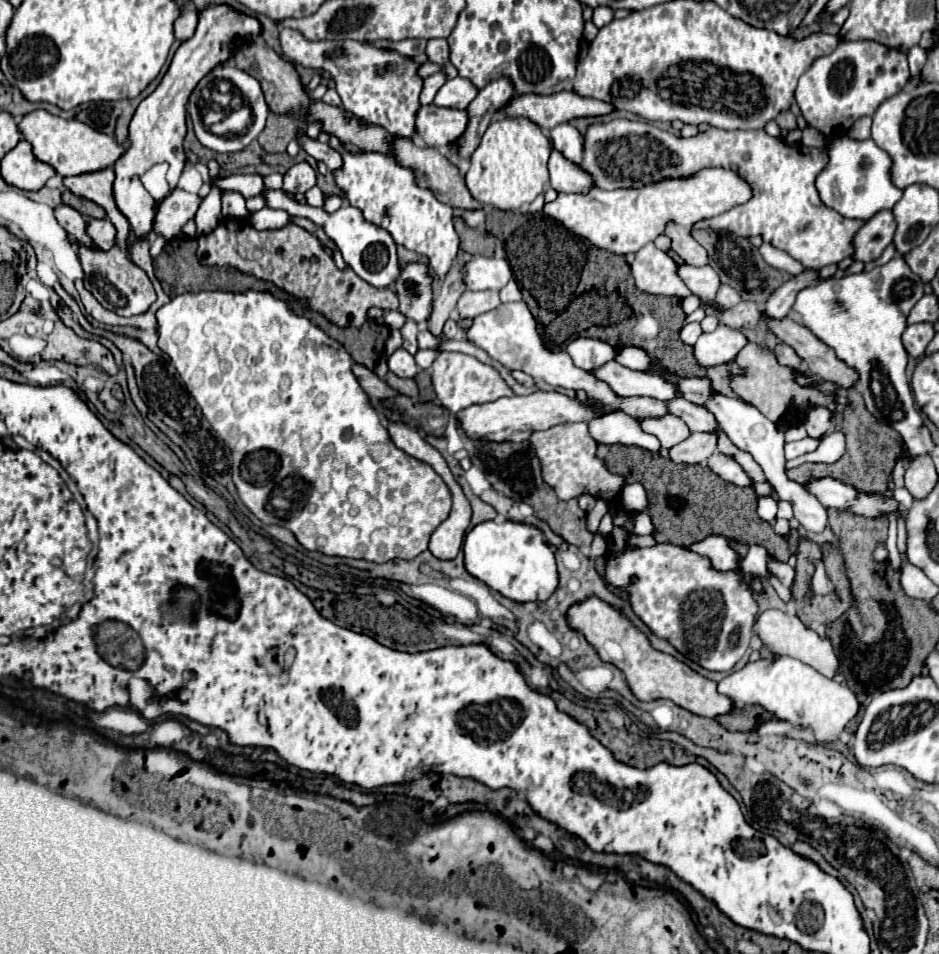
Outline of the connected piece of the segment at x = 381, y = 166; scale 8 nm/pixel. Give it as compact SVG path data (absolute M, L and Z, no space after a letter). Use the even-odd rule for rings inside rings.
M330 137L330 145L338 149L344 159L342 169L334 171L334 179L342 193L346 193L348 203L362 209L368 221L382 225L398 245L426 255L430 267L442 283L460 247L460 239L452 223L452 207L440 203L428 189L418 187L412 171L400 167L390 153L354 155L348 153L336 137Z

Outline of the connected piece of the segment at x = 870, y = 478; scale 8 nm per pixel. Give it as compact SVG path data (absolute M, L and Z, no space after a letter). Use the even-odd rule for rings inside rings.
M850 387L846 389L846 395L850 399L850 405L844 409L844 421L840 425L840 431L846 435L846 453L836 463L804 463L798 467L788 469L788 477L792 481L806 481L806 477L838 477L840 481L846 481L850 485L858 485L858 489L874 489L874 491L886 491L886 481L892 475L894 463L902 453L902 437L898 437L896 429L890 429L890 425L878 423L878 419L866 411L862 395Z

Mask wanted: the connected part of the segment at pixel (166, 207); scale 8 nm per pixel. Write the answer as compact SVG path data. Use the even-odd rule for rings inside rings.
M176 187L168 197L164 197L158 203L152 231L164 237L166 241L174 239L180 233L180 229L196 215L200 201L202 199L196 193L188 193Z

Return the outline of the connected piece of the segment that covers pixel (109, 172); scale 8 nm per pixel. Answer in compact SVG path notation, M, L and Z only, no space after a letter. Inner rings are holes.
M106 167L106 169L94 171L94 173L82 173L82 175L74 175L74 177L64 177L62 183L74 195L90 199L96 205L100 205L106 211L108 219L114 223L116 231L118 231L118 245L128 245L130 223L120 213L120 209L114 205L114 195L112 195L114 169Z

